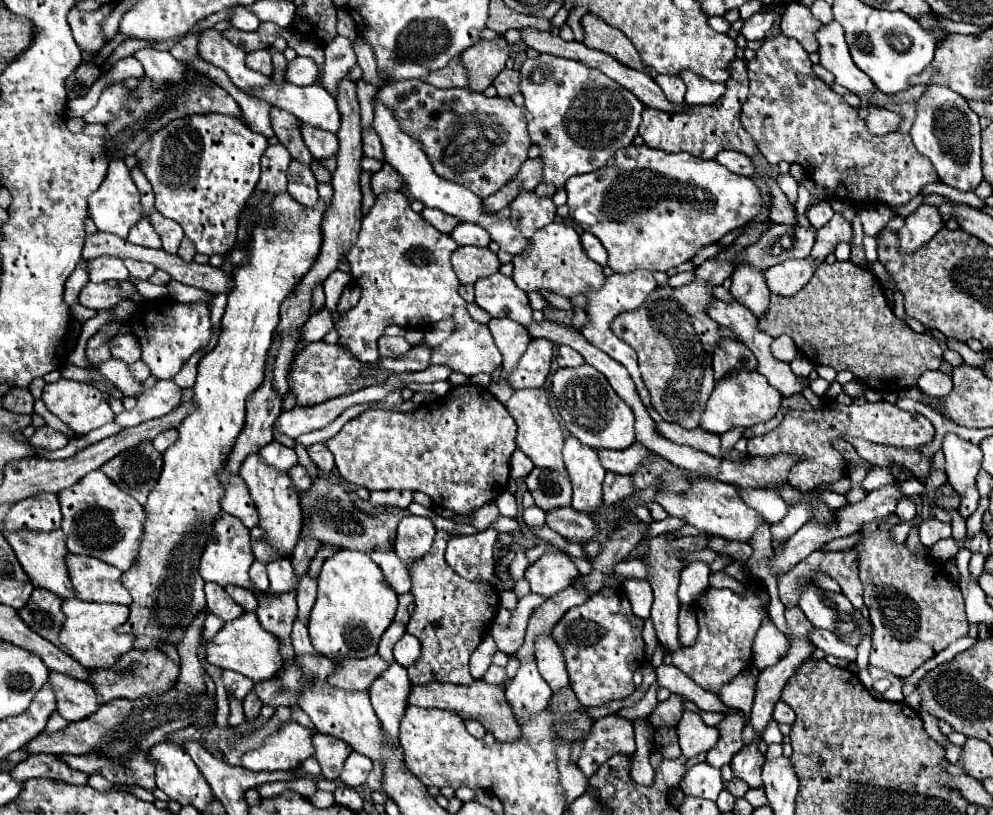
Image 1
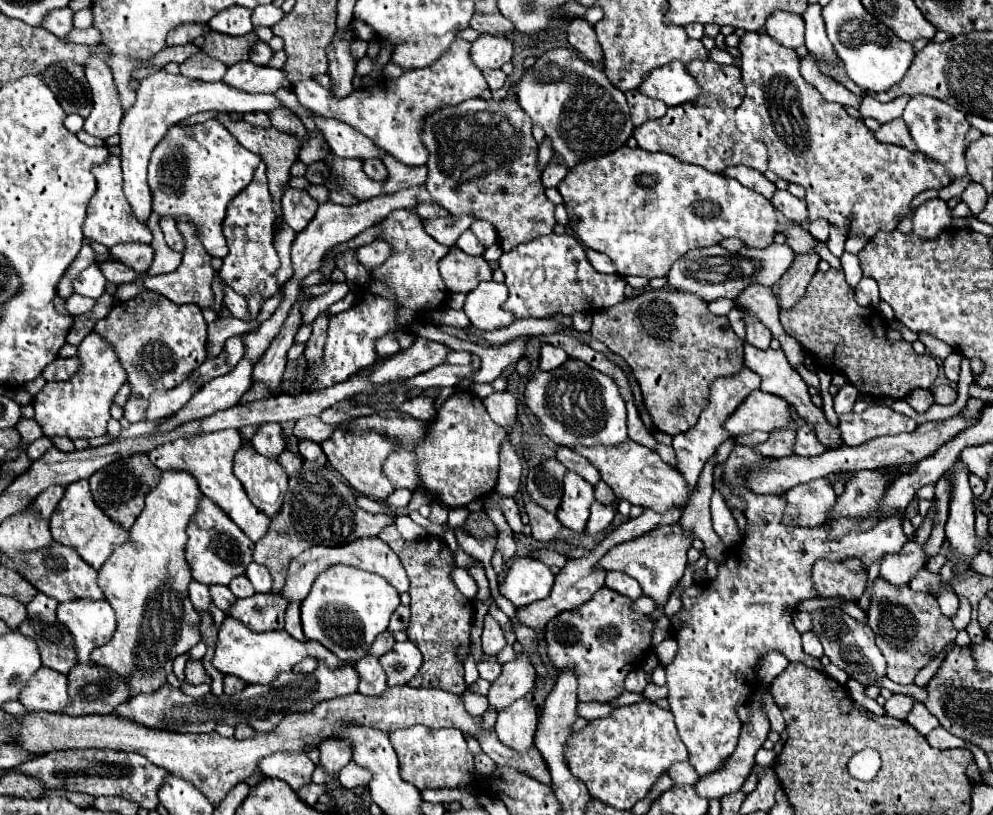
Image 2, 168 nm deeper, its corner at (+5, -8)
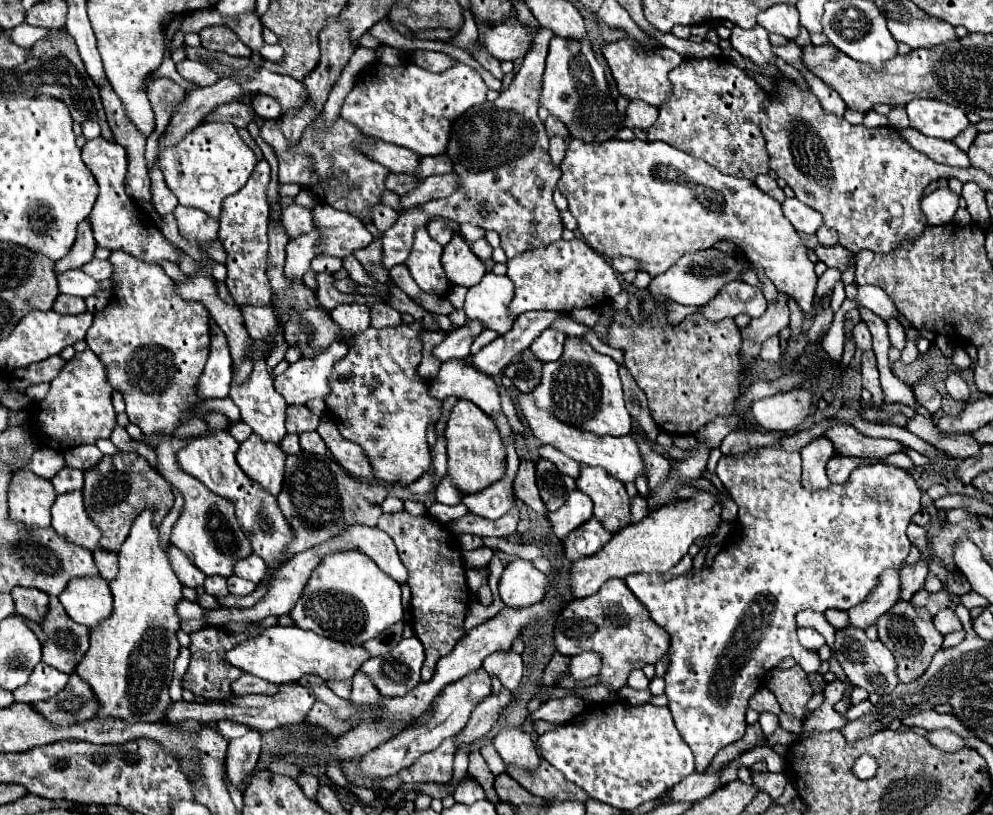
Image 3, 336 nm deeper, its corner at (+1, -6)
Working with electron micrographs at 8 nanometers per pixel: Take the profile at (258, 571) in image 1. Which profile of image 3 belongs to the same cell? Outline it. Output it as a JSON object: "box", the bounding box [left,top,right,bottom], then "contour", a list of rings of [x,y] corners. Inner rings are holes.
{"box":[228,575,256,595],"contour":[[[236,575],[228,577],[228,591],[232,595],[250,595],[256,589],[256,583],[250,583],[246,579],[240,579]]]}

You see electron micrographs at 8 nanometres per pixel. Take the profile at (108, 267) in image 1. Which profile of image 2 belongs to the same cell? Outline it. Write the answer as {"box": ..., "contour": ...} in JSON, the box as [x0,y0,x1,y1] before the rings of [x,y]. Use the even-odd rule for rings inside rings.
{"box":[72,263,106,299],"contour":[[[92,263],[90,267],[86,267],[86,269],[80,273],[80,277],[74,281],[72,287],[74,287],[76,293],[80,293],[80,295],[84,295],[84,297],[98,299],[98,297],[104,293],[104,289],[106,289],[106,277],[104,277],[100,265]]]}

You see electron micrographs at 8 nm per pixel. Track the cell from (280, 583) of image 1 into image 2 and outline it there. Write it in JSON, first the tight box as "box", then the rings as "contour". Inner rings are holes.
{"box":[246,563,272,593],"contour":[[[250,563],[246,569],[246,577],[252,581],[256,593],[270,593],[272,589],[272,577],[268,573],[266,567],[258,565],[258,563]]]}

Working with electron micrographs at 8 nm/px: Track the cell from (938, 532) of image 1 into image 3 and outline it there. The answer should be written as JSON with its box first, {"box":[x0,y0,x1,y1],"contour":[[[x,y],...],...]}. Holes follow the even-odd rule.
{"box":[848,571,900,631],"contour":[[[884,571],[880,575],[878,585],[866,597],[864,603],[858,603],[848,611],[848,627],[858,627],[866,631],[872,627],[880,615],[884,615],[900,595],[900,579],[898,571]]]}

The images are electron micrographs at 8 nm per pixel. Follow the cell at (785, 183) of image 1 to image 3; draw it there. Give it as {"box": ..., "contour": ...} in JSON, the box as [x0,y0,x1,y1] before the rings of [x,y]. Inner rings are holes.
{"box":[782,197,824,235],"contour":[[[796,197],[794,199],[786,199],[782,203],[782,211],[784,211],[784,217],[794,225],[794,229],[798,233],[812,235],[812,233],[816,233],[824,225],[822,215],[818,215],[818,211],[810,209],[802,201],[798,201]]]}

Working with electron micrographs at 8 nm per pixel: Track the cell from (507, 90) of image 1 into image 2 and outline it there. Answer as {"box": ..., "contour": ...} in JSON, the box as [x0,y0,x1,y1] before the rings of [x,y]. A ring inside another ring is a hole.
{"box":[484,69,506,91],"contour":[[[486,69],[484,71],[484,79],[486,79],[486,83],[488,83],[488,89],[490,91],[496,91],[496,89],[500,89],[500,87],[504,87],[504,81],[506,81],[506,75],[500,71],[500,69]]]}

